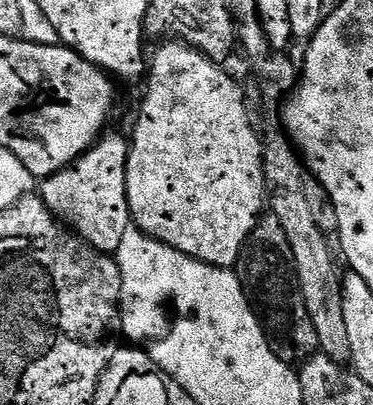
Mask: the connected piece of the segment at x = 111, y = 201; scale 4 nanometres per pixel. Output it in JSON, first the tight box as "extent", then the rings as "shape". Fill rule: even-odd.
{"extent":[40,130,132,253],"shape":[[[113,130],[107,131],[69,168],[45,177],[40,184],[42,201],[51,214],[98,252],[118,253],[120,241],[132,226],[126,193],[126,159],[129,153],[127,137]]]}

